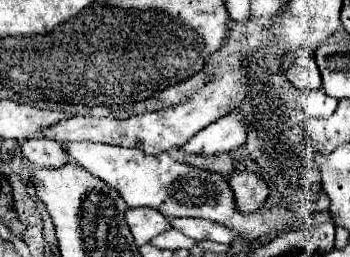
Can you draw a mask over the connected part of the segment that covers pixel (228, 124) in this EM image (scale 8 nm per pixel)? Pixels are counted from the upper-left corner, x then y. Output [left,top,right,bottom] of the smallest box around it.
[180,114,248,154]

